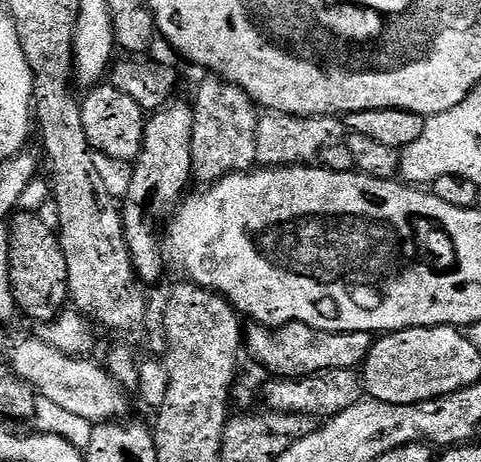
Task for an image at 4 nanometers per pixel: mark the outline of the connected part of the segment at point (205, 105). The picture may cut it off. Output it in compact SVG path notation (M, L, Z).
M207 78L203 85L195 92L195 100L193 99L193 107L195 113L193 114L193 134L191 135L191 174L196 181L200 180L200 185L210 186L216 184L221 178L226 176L232 176L235 172L250 172L256 167L255 155L257 154L257 122L259 121L259 116L257 115L256 107L253 102L248 99L246 95L239 88L234 85L224 82L219 78Z

